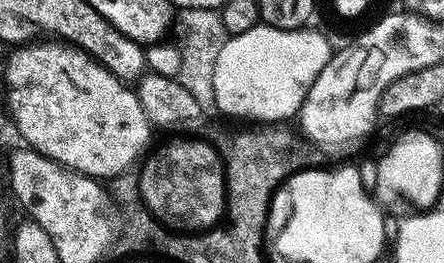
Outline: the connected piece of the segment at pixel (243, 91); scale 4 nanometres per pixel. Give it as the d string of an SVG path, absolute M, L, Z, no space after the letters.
M260 23L241 35L228 36L213 67L213 91L218 112L227 117L244 117L247 123L283 123L286 117L294 118L306 93L333 54L333 46L311 28L281 30Z

